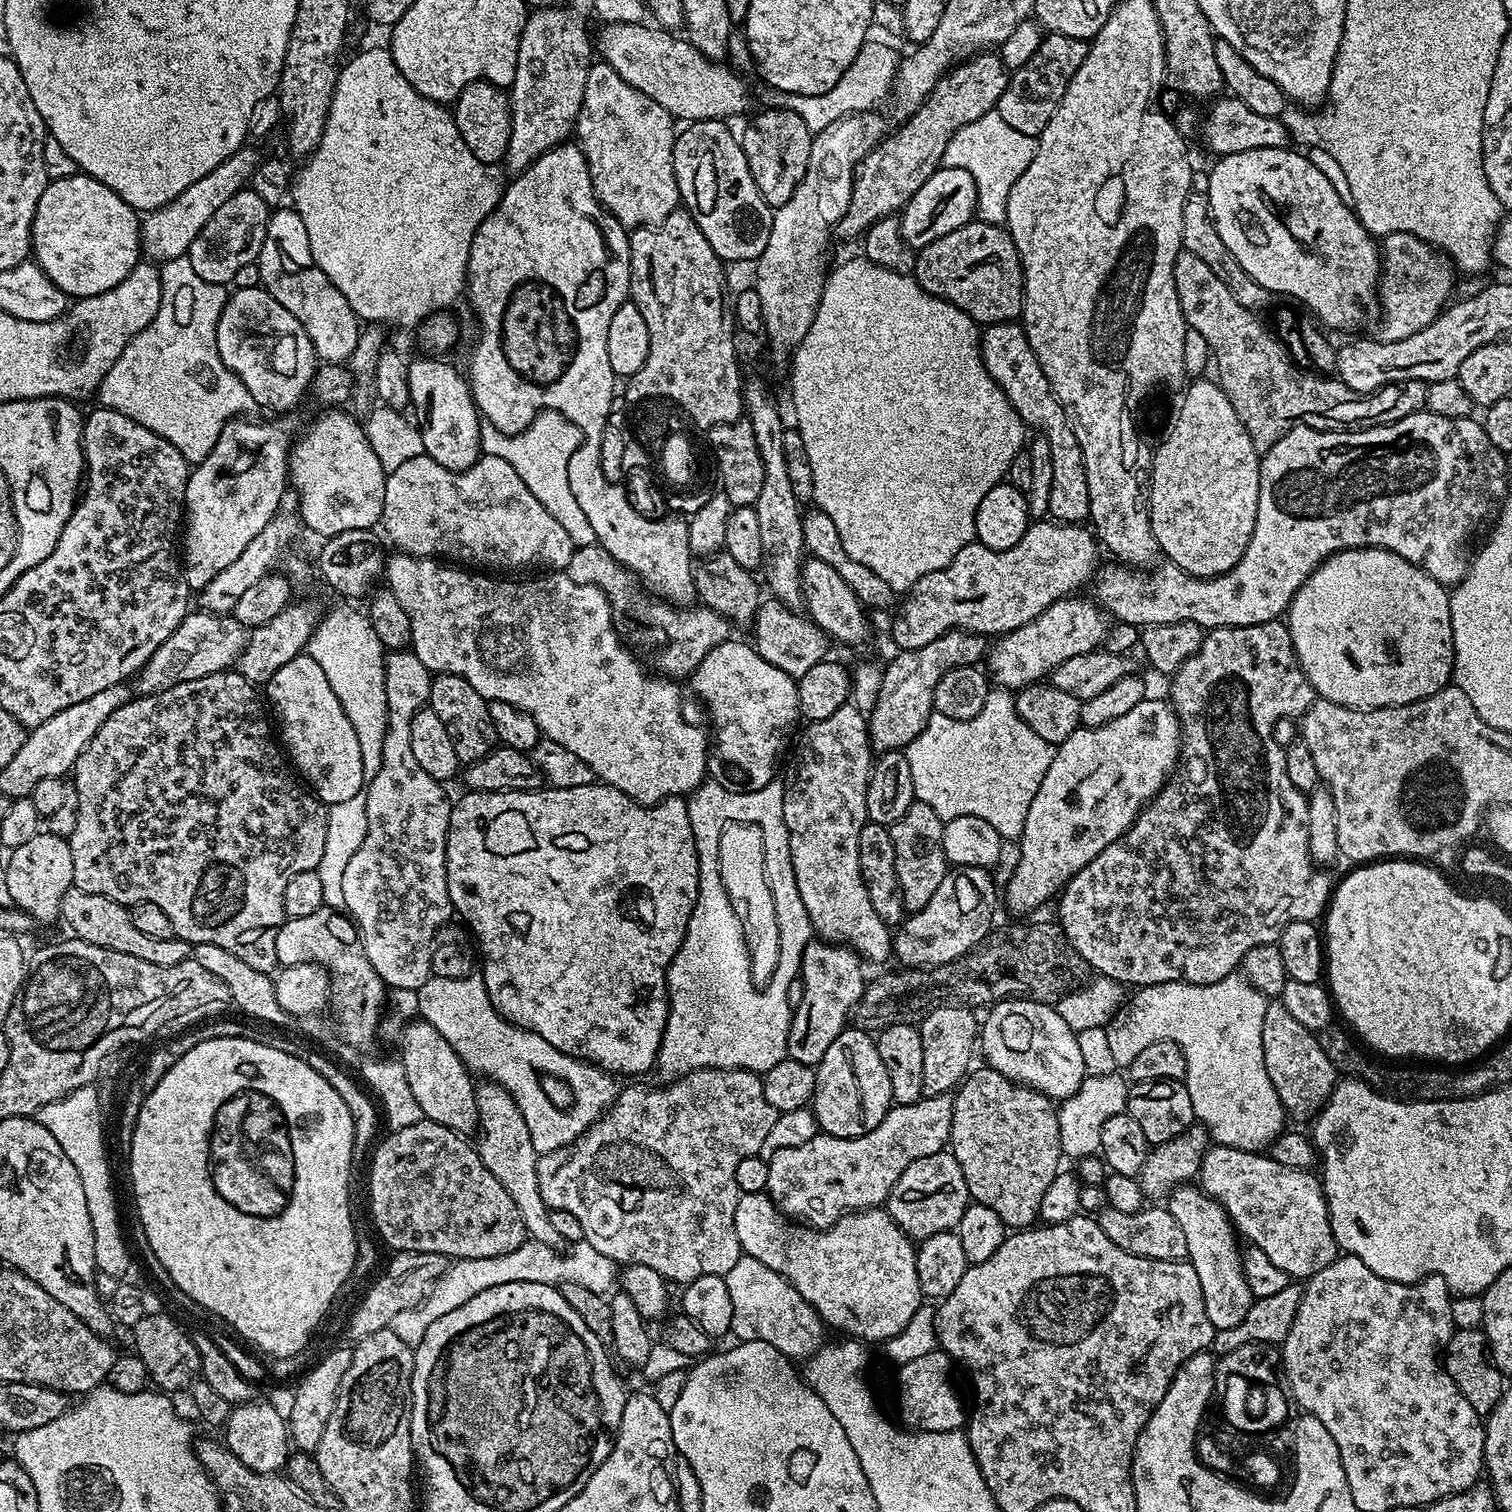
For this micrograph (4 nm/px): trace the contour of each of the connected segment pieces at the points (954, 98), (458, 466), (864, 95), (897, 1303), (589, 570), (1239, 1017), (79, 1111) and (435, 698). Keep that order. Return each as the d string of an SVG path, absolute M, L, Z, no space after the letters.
M985 50L969 59L962 60L955 68L949 70L937 82L931 94L924 99L924 105L913 116L907 117L901 123L904 125L897 132L895 129L891 134L885 136L878 146L874 146L870 150L870 154L866 154L866 158L862 158L858 162L856 174L852 178L850 206L846 210L846 214L838 221L839 235L841 232L844 236L863 237L871 224L878 222L884 216L899 213L908 203L908 199L914 194L918 194L922 182L926 182L926 178L930 178L930 174L934 174L937 168L941 167L946 146L955 132L962 130L962 126L966 126L970 122L981 120L987 112L995 109L996 103L1006 90L1009 75L1009 69L1005 68L999 55L992 50Z
M428 358L432 360L412 360L408 366L408 389L410 390L410 408L416 411L414 415L418 431L422 434L424 455L434 458L438 466L446 466L451 472L465 472L480 459L480 425L482 417L476 400L472 396L471 387L456 368L451 368L444 358Z
M872 38L860 47L854 62L846 70L846 74L842 74L842 78L838 78L838 82L834 82L834 86L830 86L826 94L814 94L813 96L790 94L764 84L760 92L761 105L764 108L794 110L794 114L803 116L806 126L815 134L826 130L830 122L838 122L838 118L843 116L851 116L854 112L870 112L879 109L880 103L889 99L896 78L896 67L900 61L901 57L896 56L895 50L890 45Z
M767 1191L741 1192L738 1198L738 1210L734 1210L734 1234L738 1234L738 1242L740 1243L740 1250L743 1255L757 1259L758 1262L762 1262L762 1265L768 1266L770 1270L776 1272L778 1277L787 1279L790 1286L798 1290L798 1294L814 1308L825 1325L829 1329L837 1328L838 1331L844 1332L840 1334L843 1334L845 1337L855 1338L861 1342L869 1342L868 1340L888 1341L906 1328L907 1323L910 1322L910 1318L913 1318L914 1312L922 1304L920 1287L918 1286L918 1270L916 1269L916 1248L910 1237L892 1221L892 1215L883 1207L866 1208L864 1211L849 1212L841 1216L840 1220L831 1228L817 1230L789 1219L788 1216L784 1215L776 1207L775 1202L768 1195Z
M593 542L590 546L576 548L572 553L566 569L574 582L582 582L586 586L598 586L608 595L612 607L612 618L617 622L632 620L623 625L622 639L633 652L641 657L652 656L651 667L661 676L669 677L677 682L691 677L692 672L710 652L720 644L729 643L733 625L729 624L722 614L703 606L677 606L659 598L640 593L641 581L624 568L606 550L603 543Z
M1233 974L1213 984L1187 984L1175 980L1165 984L1146 984L1135 989L1132 997L1117 1009L1108 1021L1107 1041L1117 1066L1129 1066L1146 1046L1155 1040L1169 1039L1181 1048L1186 1060L1184 1084L1194 1106L1196 1120L1208 1129L1209 1137L1216 1144L1247 1152L1263 1153L1285 1131L1286 1113L1266 1074L1262 1050L1262 1018L1269 1001L1243 975Z
M87 1084L69 1092L60 1100L50 1102L37 1110L34 1119L44 1124L58 1138L58 1146L66 1150L66 1158L74 1162L82 1191L86 1194L86 1207L90 1209L90 1222L94 1226L94 1258L103 1275L124 1278L132 1264L128 1244L124 1241L124 1228L120 1225L120 1208L116 1205L116 1192L112 1189L112 1168L108 1165L108 1152L104 1149L104 1120L100 1117L100 1096L96 1084Z
M454 674L433 675L427 707L432 708L442 726L446 726L454 754L458 754L461 765L478 762L498 747L494 722L490 722L488 701L474 690L474 686L470 686L470 682L466 682L466 678Z

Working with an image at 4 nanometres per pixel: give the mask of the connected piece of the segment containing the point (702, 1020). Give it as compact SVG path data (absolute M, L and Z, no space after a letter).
M708 778L687 797L690 826L696 835L696 849L700 859L700 897L696 899L692 917L688 920L682 946L676 951L676 956L666 973L670 993L668 1021L664 1027L664 1037L660 1039L658 1072L660 1068L661 1074L668 1076L667 1078L679 1078L698 1068L744 1068L747 1072L763 1074L770 1070L770 1066L778 1066L778 1062L788 1059L788 1031L792 1025L794 1010L788 1004L786 990L790 990L790 982L798 976L804 947L813 939L814 933L810 918L806 914L806 906L802 906L802 894L798 894L794 878L794 862L790 858L790 842L782 814L784 786L785 781L777 778L762 786L762 790L731 792L730 789L723 788L718 781Z

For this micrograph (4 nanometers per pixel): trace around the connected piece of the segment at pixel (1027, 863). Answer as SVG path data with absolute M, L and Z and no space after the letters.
M1146 698L1127 714L1102 727L1083 726L1070 738L1057 745L1053 751L1050 767L1042 778L1042 784L1023 822L1018 841L1019 859L1008 880L1002 898L1010 911L1016 914L1030 912L1052 899L1061 891L1074 874L1093 861L1136 820L1144 805L1155 799L1179 763L1180 720L1171 703Z

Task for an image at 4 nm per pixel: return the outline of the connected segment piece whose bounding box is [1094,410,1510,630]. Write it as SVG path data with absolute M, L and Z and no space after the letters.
M1421 410L1393 424L1383 424L1377 428L1363 428L1360 432L1319 432L1313 428L1298 426L1282 438L1278 438L1278 442L1274 442L1274 446L1270 446L1270 450L1263 453L1260 462L1258 518L1254 522L1254 534L1250 538L1250 546L1246 546L1246 554L1242 554L1238 566L1234 566L1221 576L1205 578L1191 576L1186 570L1182 570L1177 564L1171 562L1157 563L1151 570L1133 568L1119 562L1101 563L1097 567L1094 577L1094 585L1096 584L1095 603L1099 604L1113 621L1137 626L1172 624L1186 620L1197 623L1203 630L1254 626L1262 622L1280 620L1287 613L1288 603L1294 598L1296 591L1304 585L1306 578L1310 578L1310 574L1323 560L1336 552L1341 552L1343 548L1385 548L1402 558L1406 558L1406 562L1417 564L1426 574L1433 576L1438 583L1445 586L1455 586L1463 582L1465 574L1468 573L1470 563L1468 539L1484 523L1487 525L1497 515L1504 496L1510 490L1508 464L1504 460L1507 460L1505 453L1500 452L1498 446L1494 446L1494 442L1490 442L1490 438L1486 438L1483 423L1476 418L1446 418L1442 414Z

